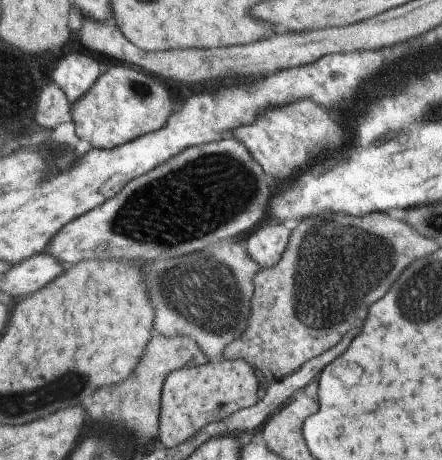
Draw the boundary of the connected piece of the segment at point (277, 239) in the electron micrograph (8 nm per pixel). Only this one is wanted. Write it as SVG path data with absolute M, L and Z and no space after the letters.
M268 224L254 232L250 240L244 244L252 260L262 268L276 268L280 260L284 260L284 254L288 252L288 240L290 230L284 224Z

